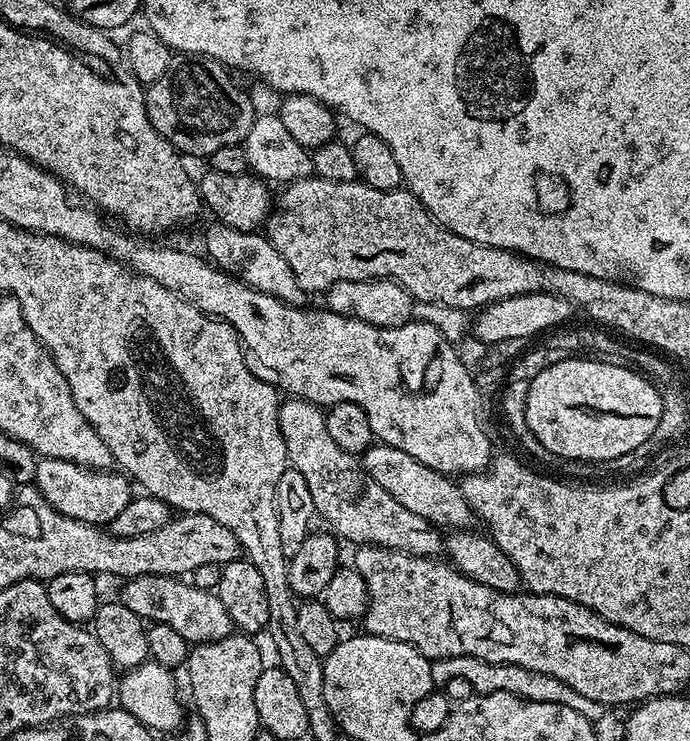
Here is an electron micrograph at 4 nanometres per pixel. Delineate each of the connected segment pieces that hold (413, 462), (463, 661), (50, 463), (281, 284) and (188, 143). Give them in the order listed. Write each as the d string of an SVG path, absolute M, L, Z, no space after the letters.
M376 442L362 454L362 467L371 480L378 482L378 486L390 494L390 498L395 498L400 505L406 506L406 510L418 514L418 518L426 518L426 522L436 528L468 530L473 527L472 507L466 502L457 481L418 462L418 458L410 458L410 454L394 450L394 446Z
M473 656L432 661L433 685L448 684L451 680L465 680L466 683L472 684L471 691L476 694L509 692L534 702L554 702L562 706L570 706L570 710L578 710L582 718L593 722L600 722L606 712L605 705L594 702L594 698L586 698L583 694L578 694L578 690L566 686L566 682L558 682L558 678L550 678L546 674L538 674L534 670L526 670L522 666L513 664L487 664Z
M62 458L37 459L34 483L42 498L46 498L54 510L66 514L66 518L97 526L111 525L112 520L126 510L134 495L133 485L127 475L116 470L89 470L83 464Z
M212 222L204 232L204 248L203 251L211 263L254 290L262 294L270 294L287 304L304 306L309 303L309 293L304 292L302 286L298 286L298 278L294 278L294 270L290 270L286 258L282 258L282 254L274 250L267 235L259 231L243 232L219 222Z
M180 54L158 82L147 85L146 114L154 130L185 157L211 157L218 146L243 144L246 134L250 134L257 109L252 109L251 98L228 76L231 76L229 69L209 56Z

